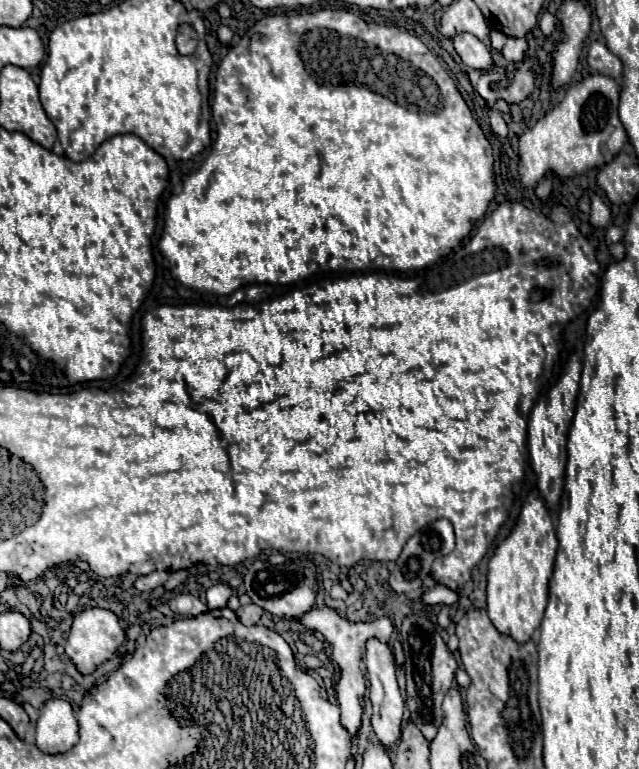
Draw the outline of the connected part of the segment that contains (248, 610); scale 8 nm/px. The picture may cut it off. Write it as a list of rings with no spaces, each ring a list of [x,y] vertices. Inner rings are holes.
[[[248,604],[248,606],[240,606],[240,608],[236,610],[236,614],[238,614],[238,618],[240,618],[246,626],[252,626],[252,624],[258,624],[258,622],[260,622],[260,616],[264,614],[264,610],[262,610],[260,606],[256,606],[256,604]]]

